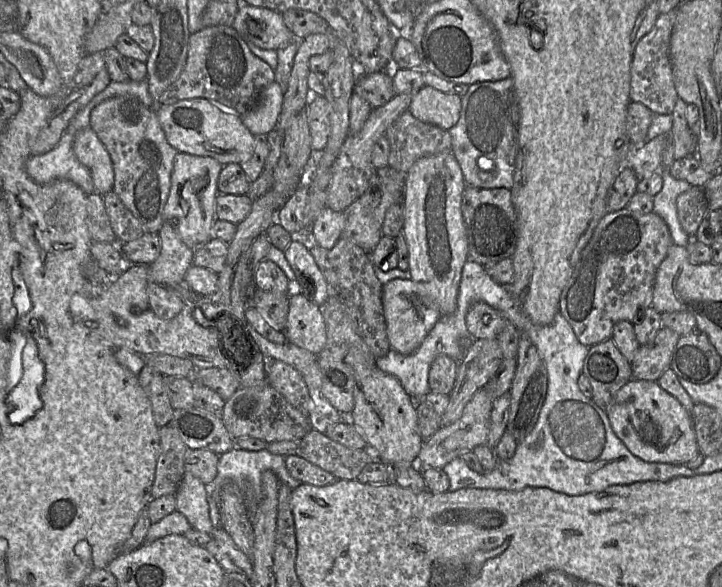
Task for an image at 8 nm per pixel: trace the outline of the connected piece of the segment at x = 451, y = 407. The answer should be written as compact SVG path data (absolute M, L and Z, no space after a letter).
M497 339L472 341L464 358L458 364L454 388L449 404L441 415L441 427L459 419L466 404L493 376L503 359Z

